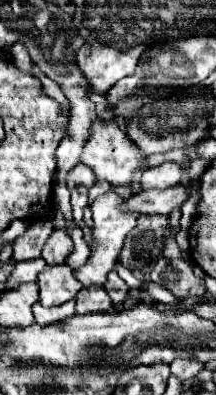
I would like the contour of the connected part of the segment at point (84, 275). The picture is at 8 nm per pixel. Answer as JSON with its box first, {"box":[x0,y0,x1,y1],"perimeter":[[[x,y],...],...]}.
{"box":[75,191,137,287],"perimeter":[[[109,191],[109,193],[101,195],[91,205],[91,211],[93,211],[93,227],[91,227],[93,247],[91,247],[91,255],[89,255],[87,263],[75,271],[75,277],[83,287],[103,287],[105,285],[107,273],[113,269],[113,265],[121,253],[125,235],[135,227],[137,213],[121,213],[121,209],[119,209],[121,203],[123,203],[123,199],[119,199],[115,193]]]}

